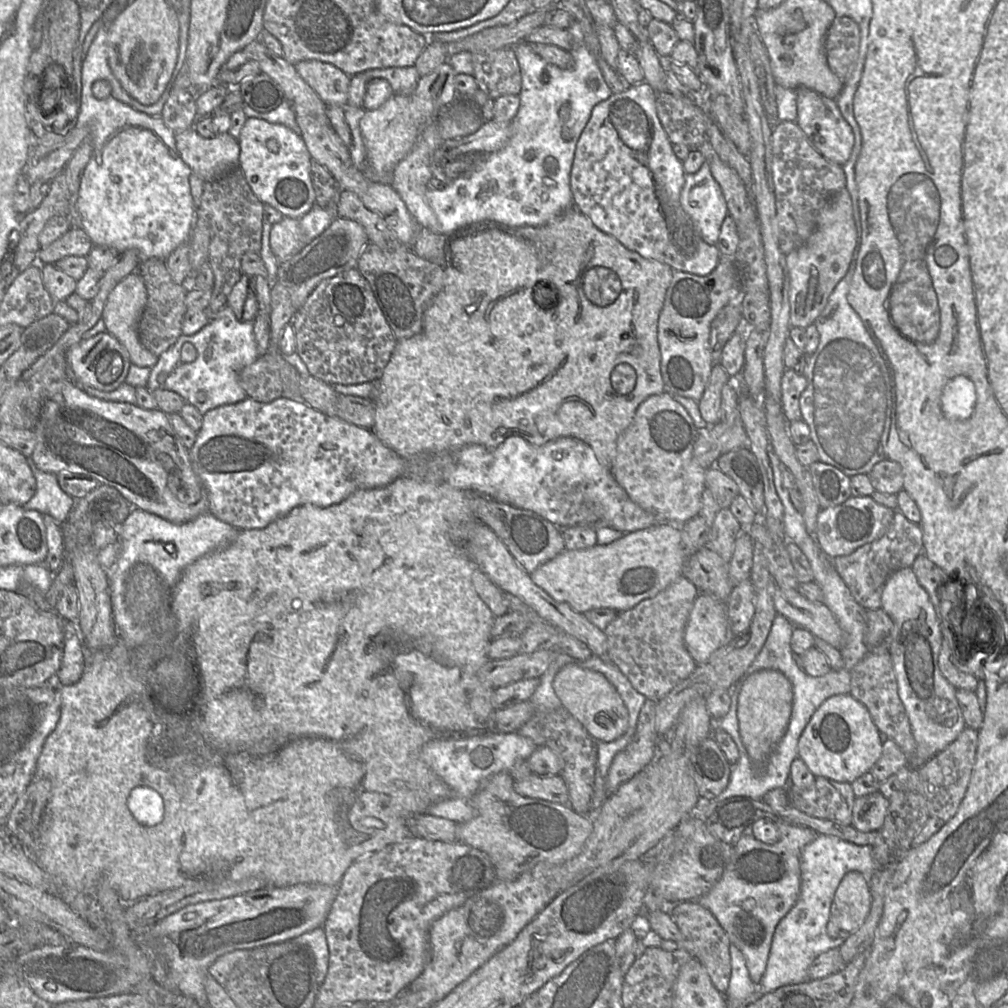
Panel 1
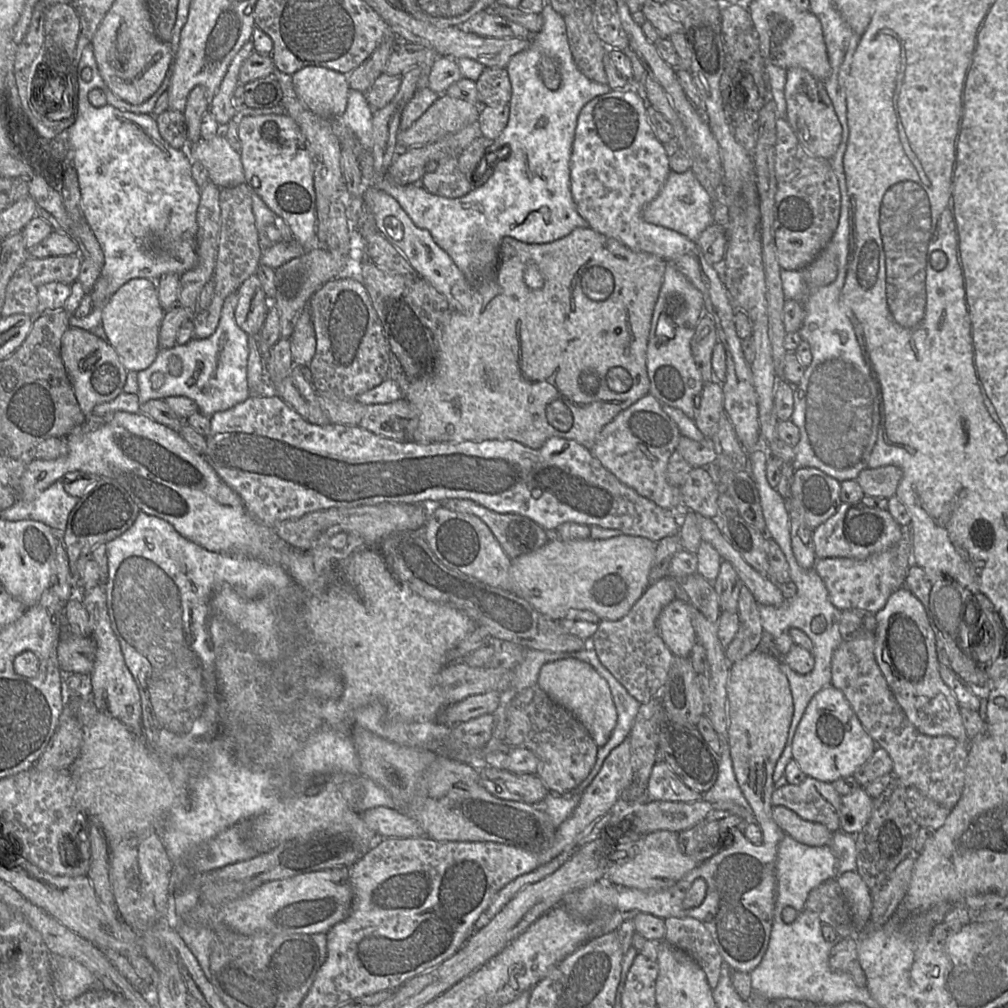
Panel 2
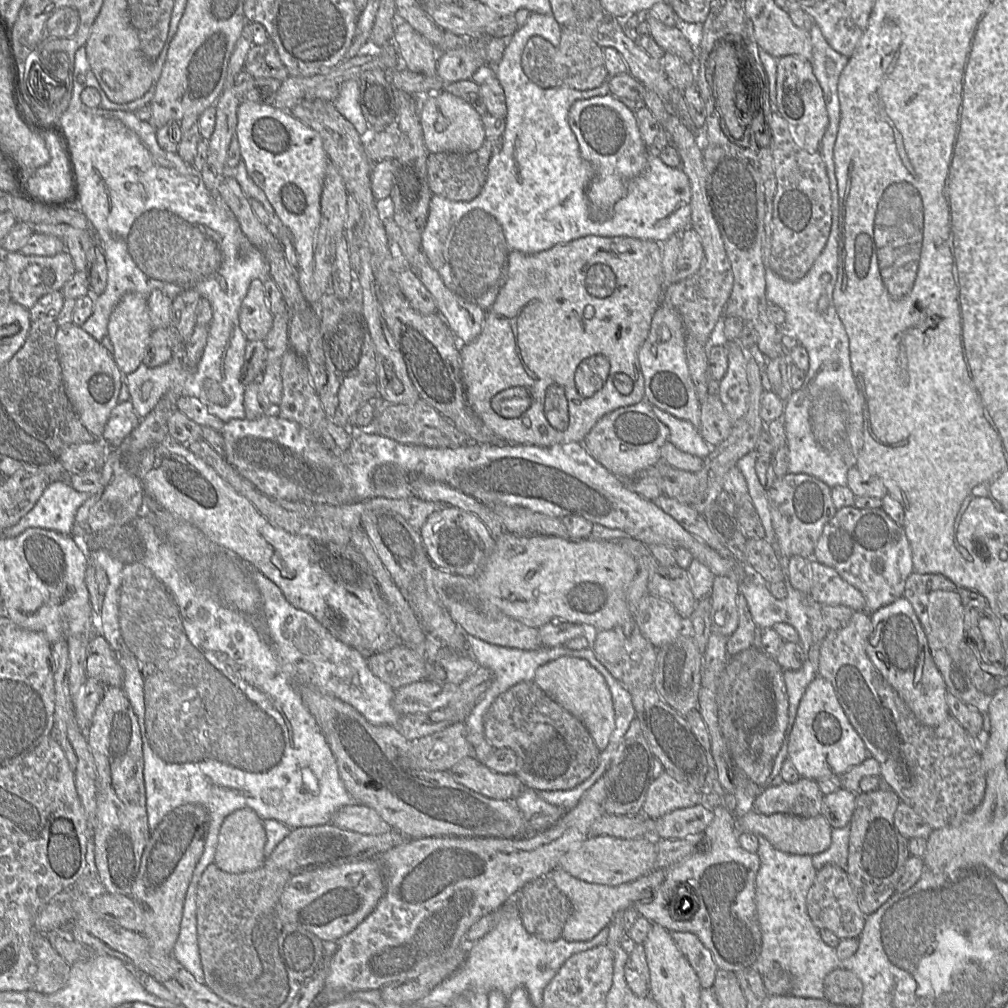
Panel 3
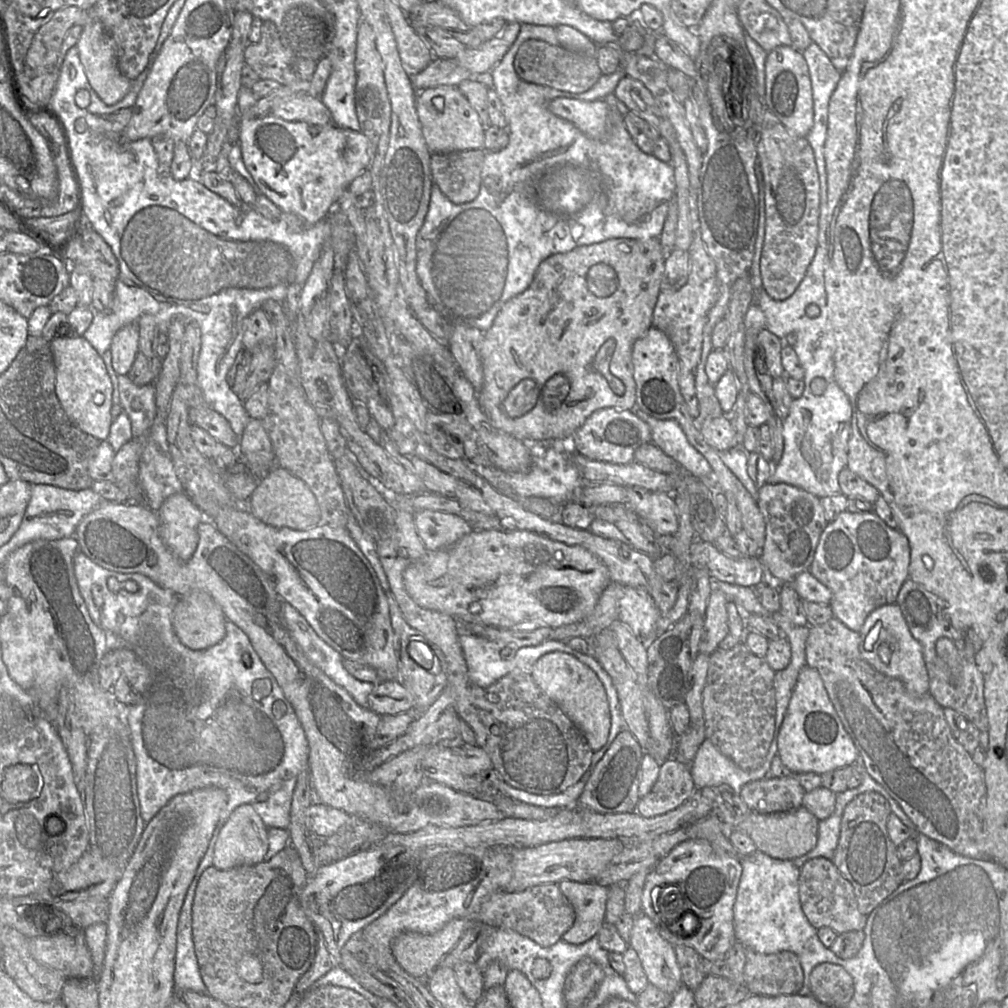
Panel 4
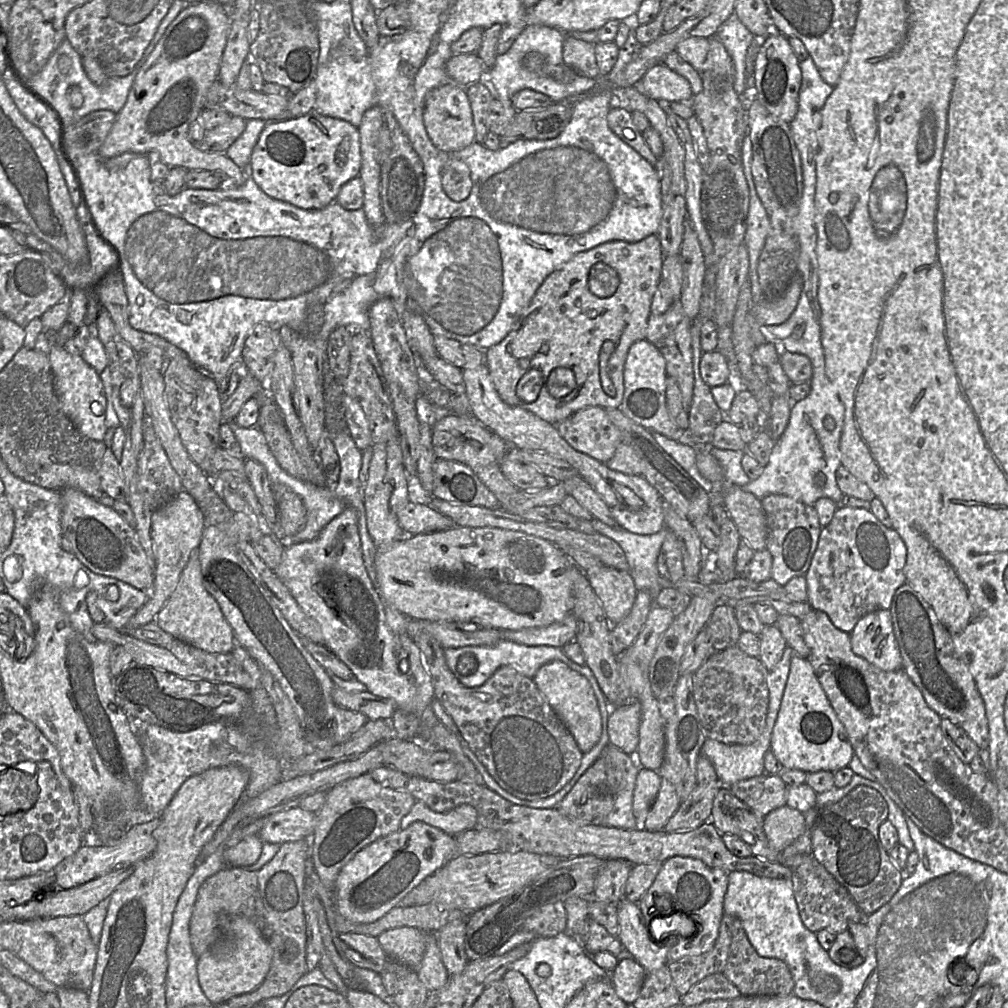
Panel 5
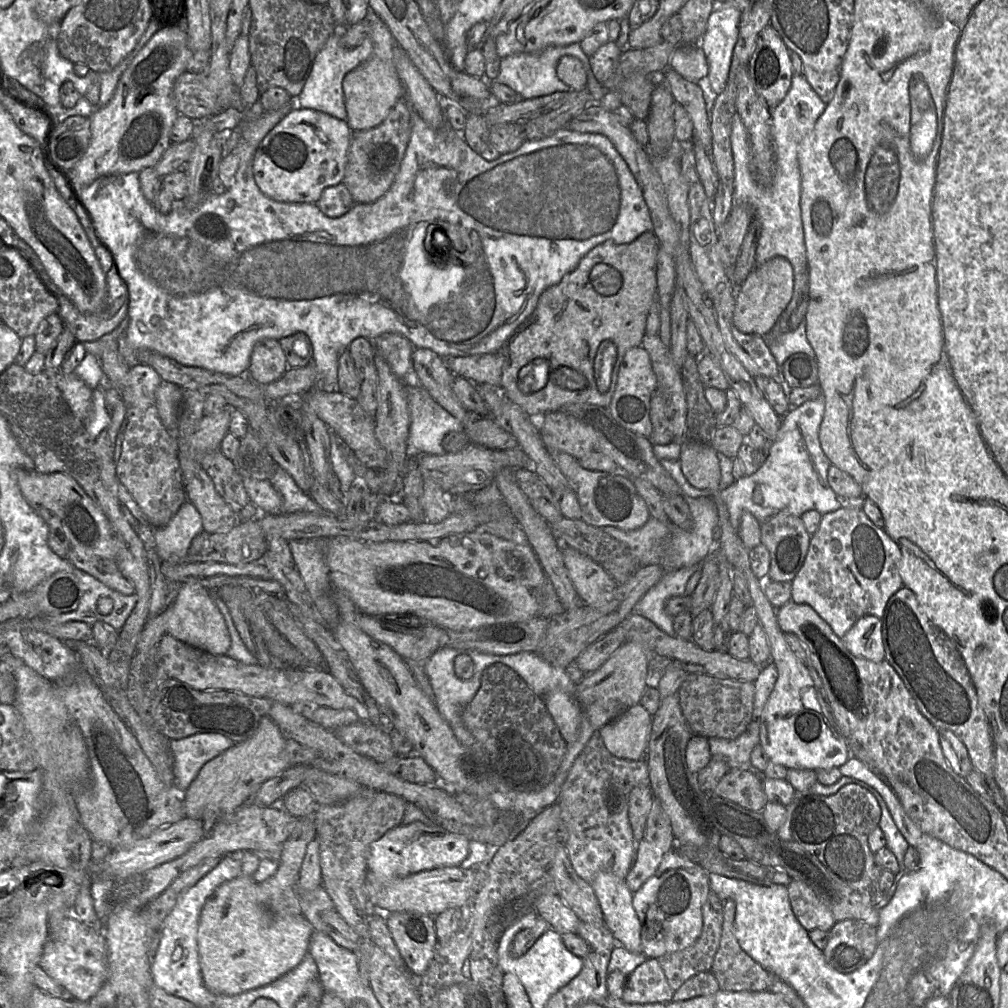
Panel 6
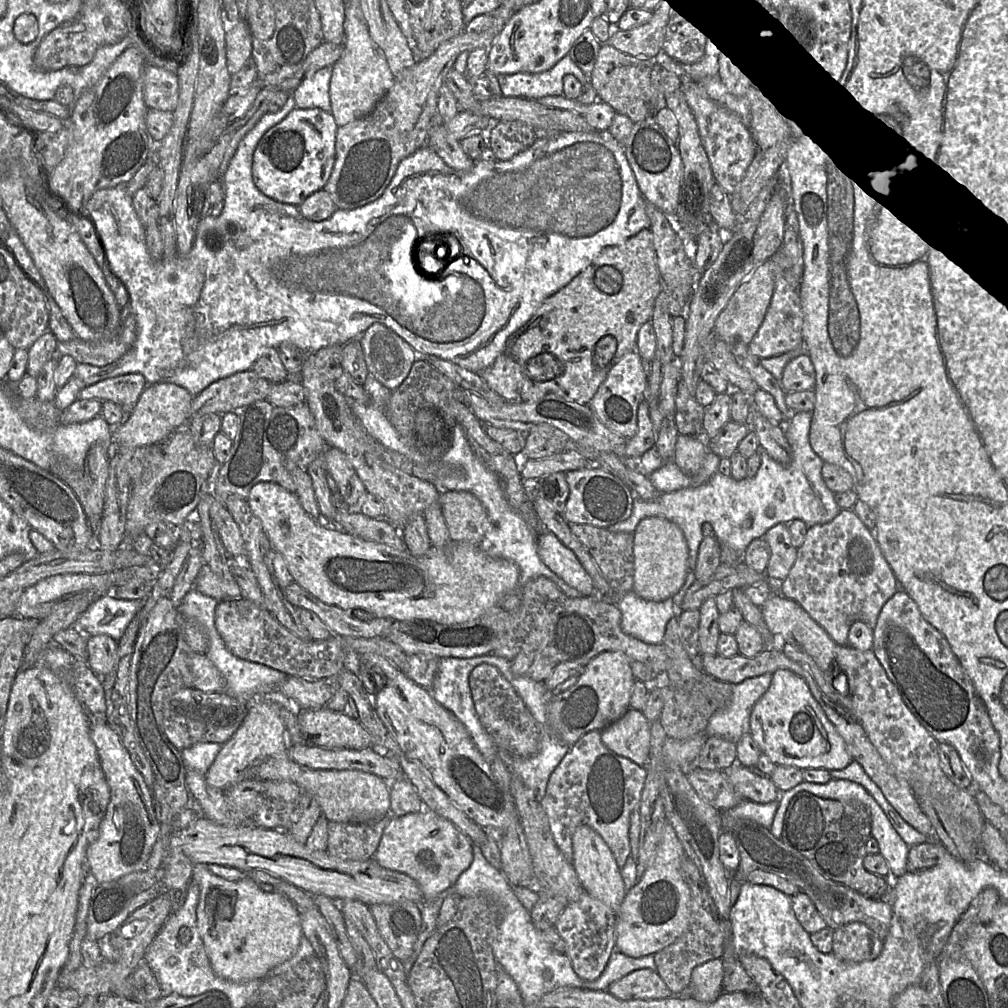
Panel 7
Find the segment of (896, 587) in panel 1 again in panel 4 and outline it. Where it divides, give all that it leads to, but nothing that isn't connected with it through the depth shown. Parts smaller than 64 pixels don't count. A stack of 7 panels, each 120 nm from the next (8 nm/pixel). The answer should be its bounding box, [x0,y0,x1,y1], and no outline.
[859,603,929,696]

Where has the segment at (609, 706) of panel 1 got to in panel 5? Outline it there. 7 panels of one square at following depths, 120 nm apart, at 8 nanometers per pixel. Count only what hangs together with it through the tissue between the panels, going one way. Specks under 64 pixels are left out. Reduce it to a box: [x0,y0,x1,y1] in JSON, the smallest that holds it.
[533,660,602,753]

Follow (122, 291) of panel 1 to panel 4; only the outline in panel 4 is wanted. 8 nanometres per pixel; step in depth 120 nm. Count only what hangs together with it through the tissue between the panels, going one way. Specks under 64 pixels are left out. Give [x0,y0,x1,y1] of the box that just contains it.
[110,323,139,376]

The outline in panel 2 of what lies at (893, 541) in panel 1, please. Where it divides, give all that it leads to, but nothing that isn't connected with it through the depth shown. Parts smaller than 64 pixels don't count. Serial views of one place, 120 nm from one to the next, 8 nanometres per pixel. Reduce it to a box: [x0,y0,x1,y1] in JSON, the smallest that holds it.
[814,527,913,613]

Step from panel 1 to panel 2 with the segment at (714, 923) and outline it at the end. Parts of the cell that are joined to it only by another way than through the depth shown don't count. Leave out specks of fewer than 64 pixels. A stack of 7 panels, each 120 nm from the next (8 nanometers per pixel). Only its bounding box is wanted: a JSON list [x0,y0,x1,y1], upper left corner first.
[663,917,724,989]

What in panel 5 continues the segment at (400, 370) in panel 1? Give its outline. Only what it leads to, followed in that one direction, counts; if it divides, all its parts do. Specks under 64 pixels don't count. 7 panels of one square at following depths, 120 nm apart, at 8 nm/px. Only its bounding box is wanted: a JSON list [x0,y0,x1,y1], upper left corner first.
[485,234,665,426]

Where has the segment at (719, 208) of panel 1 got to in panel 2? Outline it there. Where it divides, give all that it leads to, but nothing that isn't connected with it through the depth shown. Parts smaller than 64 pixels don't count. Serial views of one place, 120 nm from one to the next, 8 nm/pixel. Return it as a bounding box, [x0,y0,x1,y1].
[642,170,714,241]

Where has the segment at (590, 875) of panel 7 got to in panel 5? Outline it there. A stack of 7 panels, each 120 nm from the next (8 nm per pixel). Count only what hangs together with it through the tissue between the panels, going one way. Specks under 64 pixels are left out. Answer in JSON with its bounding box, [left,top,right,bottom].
[616,898,668,972]

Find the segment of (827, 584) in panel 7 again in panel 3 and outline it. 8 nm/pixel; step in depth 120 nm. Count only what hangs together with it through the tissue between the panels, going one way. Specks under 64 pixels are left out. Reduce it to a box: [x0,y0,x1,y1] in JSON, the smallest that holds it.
[813,506,913,614]

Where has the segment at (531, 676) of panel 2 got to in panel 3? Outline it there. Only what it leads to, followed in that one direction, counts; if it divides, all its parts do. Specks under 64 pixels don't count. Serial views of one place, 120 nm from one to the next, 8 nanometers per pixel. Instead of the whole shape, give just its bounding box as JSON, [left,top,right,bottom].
[461,631,570,739]

